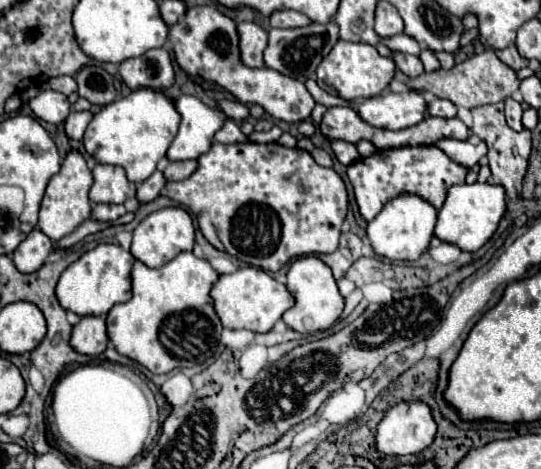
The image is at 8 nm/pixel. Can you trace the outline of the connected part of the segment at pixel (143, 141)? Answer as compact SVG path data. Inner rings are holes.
M139 88L129 96L103 106L93 116L85 130L83 146L95 158L95 162L121 166L125 168L131 182L141 184L155 172L159 160L165 156L169 144L173 142L177 128L179 114L175 110L175 104L159 90Z

